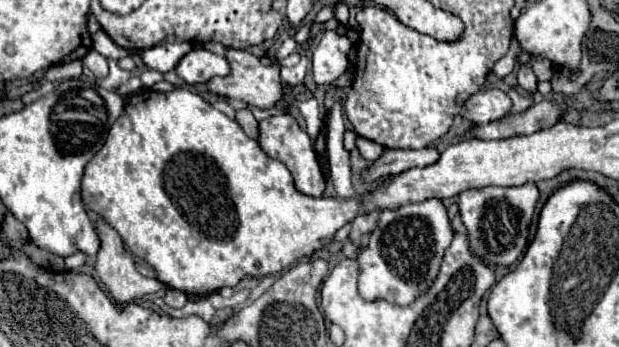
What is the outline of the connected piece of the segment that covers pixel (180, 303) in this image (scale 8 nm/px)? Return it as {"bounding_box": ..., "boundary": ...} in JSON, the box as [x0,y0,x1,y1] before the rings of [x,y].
{"bounding_box":[164,291,188,307],"boundary":[[[166,291],[166,295],[164,295],[164,303],[168,305],[168,307],[184,307],[186,303],[188,303],[188,297],[184,291]]]}

